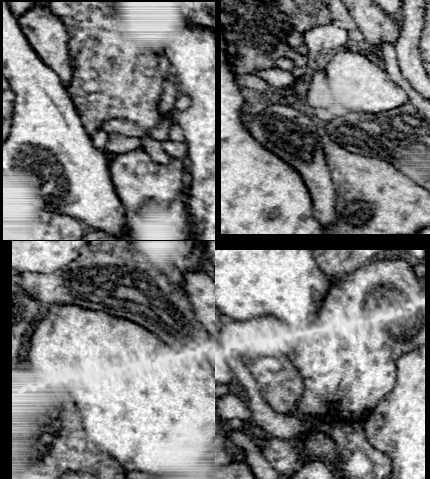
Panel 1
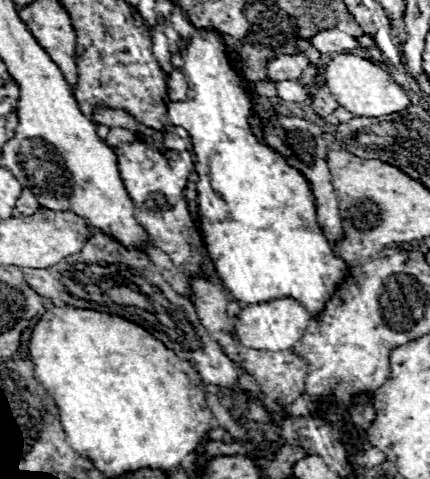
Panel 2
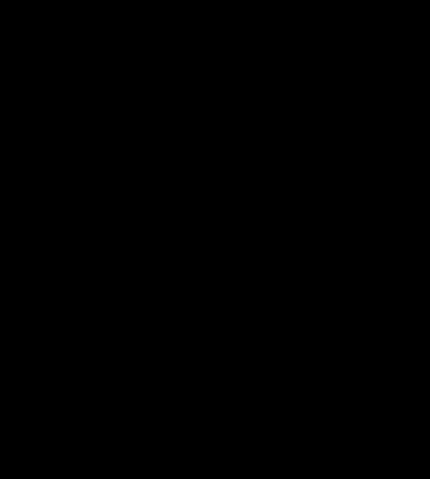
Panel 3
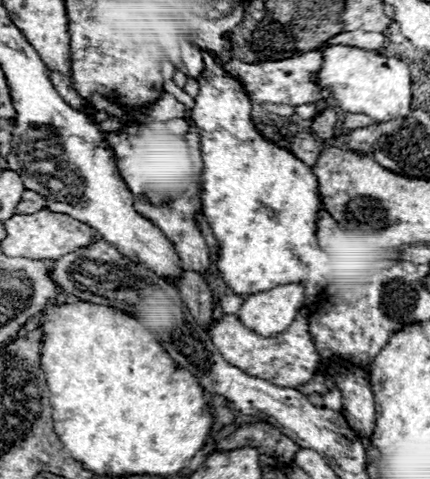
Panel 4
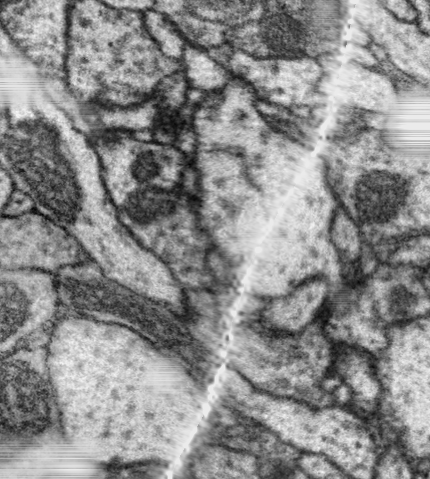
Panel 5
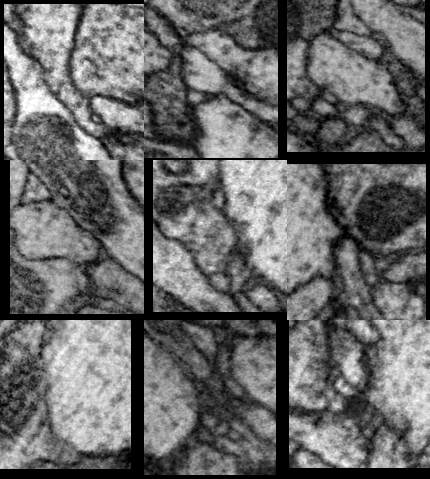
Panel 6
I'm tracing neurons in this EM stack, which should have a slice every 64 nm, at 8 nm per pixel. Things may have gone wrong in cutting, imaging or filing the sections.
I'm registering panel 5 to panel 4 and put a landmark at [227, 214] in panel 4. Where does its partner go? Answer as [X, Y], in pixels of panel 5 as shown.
[231, 225]

